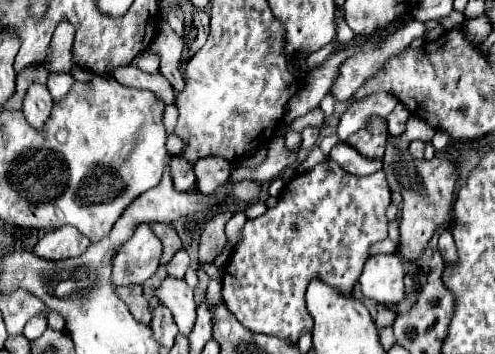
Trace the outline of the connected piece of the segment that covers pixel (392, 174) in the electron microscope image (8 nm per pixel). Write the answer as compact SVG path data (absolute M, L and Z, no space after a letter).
M392 142L386 144L386 154L384 154L384 172L386 178L390 182L392 192L400 192L404 202L402 202L402 224L400 224L400 256L404 260L412 260L416 262L424 248L428 246L428 242L432 240L436 230L444 230L454 226L454 214L452 214L452 194L454 194L454 186L456 186L456 166L452 162L448 162L446 158L438 158L438 160L414 160L410 150L406 148L404 152L400 152Z

